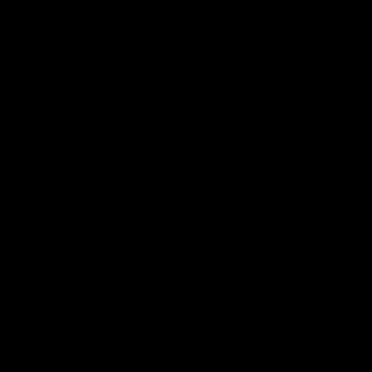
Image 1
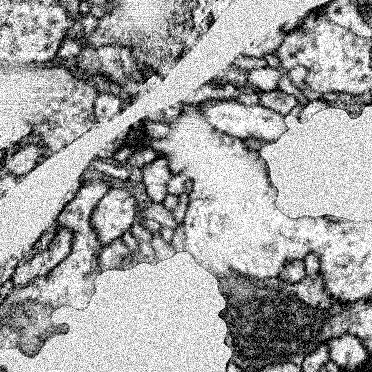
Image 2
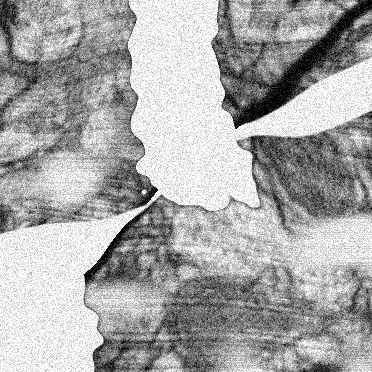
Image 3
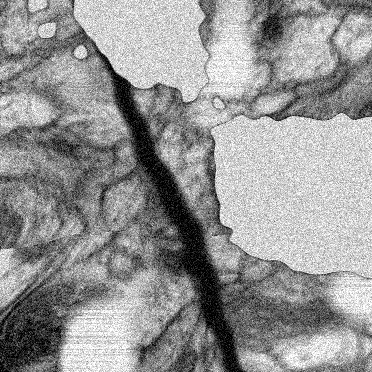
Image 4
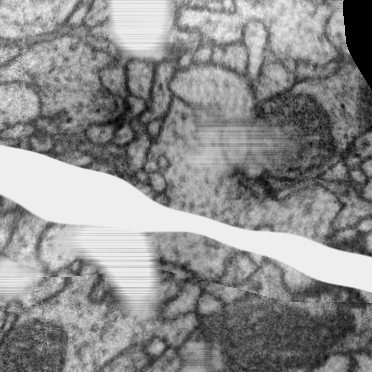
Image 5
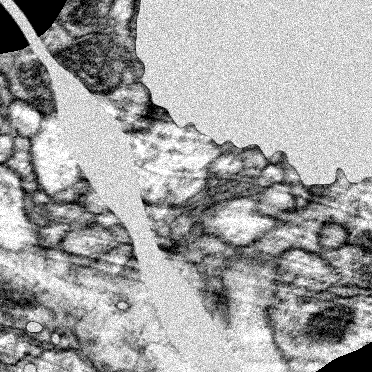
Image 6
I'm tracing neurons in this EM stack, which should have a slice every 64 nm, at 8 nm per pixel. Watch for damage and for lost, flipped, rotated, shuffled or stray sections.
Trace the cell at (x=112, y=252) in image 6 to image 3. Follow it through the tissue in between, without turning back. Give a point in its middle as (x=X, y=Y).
(x=123, y=73)

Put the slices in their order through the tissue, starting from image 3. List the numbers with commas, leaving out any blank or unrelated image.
3, 2, 5, 4, 6

